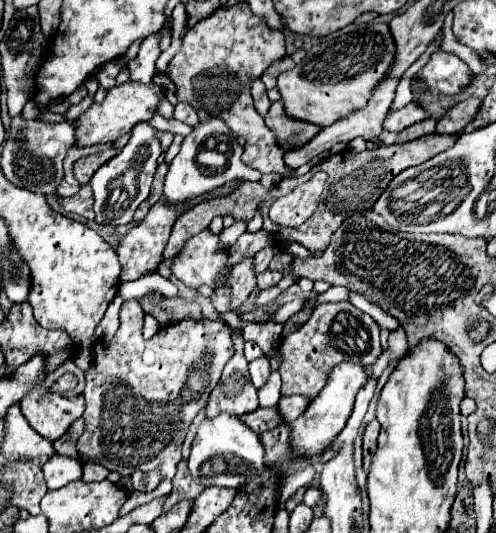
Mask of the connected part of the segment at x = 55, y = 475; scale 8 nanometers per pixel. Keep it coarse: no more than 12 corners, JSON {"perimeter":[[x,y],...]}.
{"perimeter":[[53,454],[43,464],[49,490],[83,476],[77,458]]}

